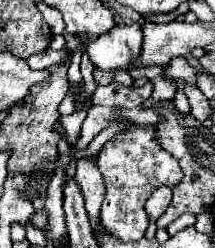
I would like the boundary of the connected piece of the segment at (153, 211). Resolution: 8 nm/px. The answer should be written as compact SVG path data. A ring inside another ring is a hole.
M158 187L158 189L152 193L152 197L146 201L148 219L150 219L150 221L156 221L156 219L166 211L166 207L170 205L170 199L172 199L170 187Z

